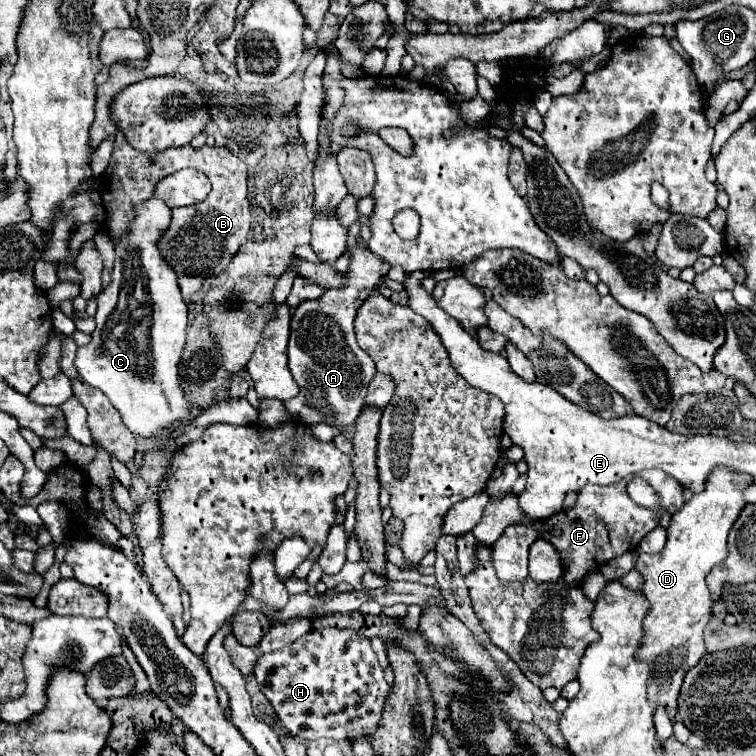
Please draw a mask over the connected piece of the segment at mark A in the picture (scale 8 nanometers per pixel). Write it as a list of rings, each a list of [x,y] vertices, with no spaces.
[[[354,222],[348,228],[346,250],[350,254],[350,268],[344,274],[344,286],[338,290],[326,290],[318,300],[302,302],[292,316],[288,360],[290,372],[300,386],[300,394],[294,400],[286,400],[284,406],[296,422],[308,426],[326,422],[338,428],[352,428],[364,408],[368,384],[376,374],[374,360],[356,344],[354,318],[362,302],[388,274],[390,264],[356,242],[358,230],[360,222]]]

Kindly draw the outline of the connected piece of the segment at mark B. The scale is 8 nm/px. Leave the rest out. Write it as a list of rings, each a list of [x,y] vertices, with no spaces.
[[[118,132],[110,166],[100,178],[102,204],[108,216],[104,228],[110,238],[120,236],[134,216],[134,204],[150,198],[158,180],[182,168],[196,168],[204,172],[212,182],[212,192],[202,204],[172,209],[172,224],[170,230],[164,234],[160,248],[176,274],[198,274],[210,278],[224,272],[232,256],[246,242],[252,218],[246,200],[246,164],[240,158],[232,156],[228,148],[208,144],[204,144],[202,148],[192,148],[190,144],[186,144],[186,148],[166,148],[166,152],[144,154],[134,150]]]

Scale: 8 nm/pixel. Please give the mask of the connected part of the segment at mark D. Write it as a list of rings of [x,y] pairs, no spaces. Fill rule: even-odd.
[[[716,468],[706,482],[706,490],[694,494],[672,516],[664,550],[660,554],[640,554],[634,566],[644,578],[640,592],[650,602],[648,616],[642,622],[644,636],[638,648],[638,660],[650,664],[648,700],[654,706],[662,706],[672,722],[676,722],[682,680],[706,654],[702,632],[712,618],[712,596],[704,578],[728,554],[726,538],[744,508],[742,494],[750,484],[750,476],[732,472],[730,468]]]

